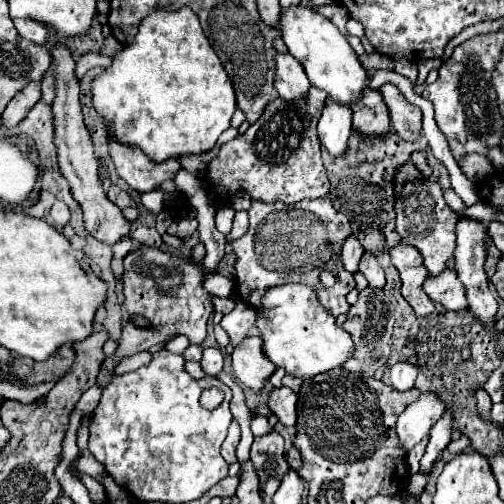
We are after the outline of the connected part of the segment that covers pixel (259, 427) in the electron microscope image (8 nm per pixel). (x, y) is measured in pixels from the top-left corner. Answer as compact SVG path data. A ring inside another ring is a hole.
M256 415L252 418L250 428L254 437L262 436L272 430L268 423L268 418L262 415Z

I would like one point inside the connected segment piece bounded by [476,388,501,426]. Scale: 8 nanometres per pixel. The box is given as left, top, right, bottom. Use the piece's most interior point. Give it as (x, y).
(483, 403)

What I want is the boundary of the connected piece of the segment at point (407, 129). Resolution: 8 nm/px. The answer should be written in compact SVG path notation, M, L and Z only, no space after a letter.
M394 84L380 86L386 106L390 108L390 120L402 140L416 140L422 130L422 110L410 104Z

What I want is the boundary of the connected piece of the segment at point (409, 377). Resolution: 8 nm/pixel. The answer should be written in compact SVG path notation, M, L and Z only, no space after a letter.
M396 362L390 368L392 386L398 390L410 390L416 382L416 376L418 376L418 366L414 366L410 362Z

